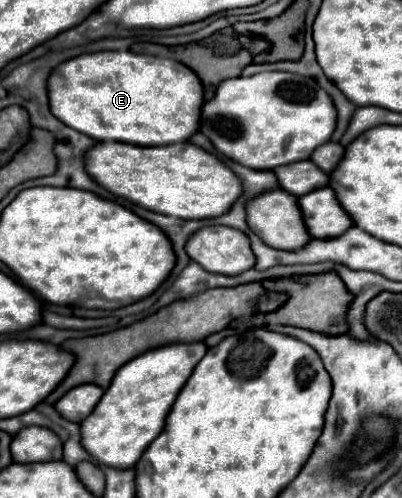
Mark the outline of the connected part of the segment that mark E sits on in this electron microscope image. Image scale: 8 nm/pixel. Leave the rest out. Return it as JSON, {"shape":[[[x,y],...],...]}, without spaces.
{"shape":[[[123,50],[81,54],[53,70],[47,90],[53,114],[61,118],[67,126],[91,136],[97,142],[113,140],[137,146],[167,146],[187,142],[195,132],[199,132],[203,86],[191,68],[169,58],[133,54]]]}

